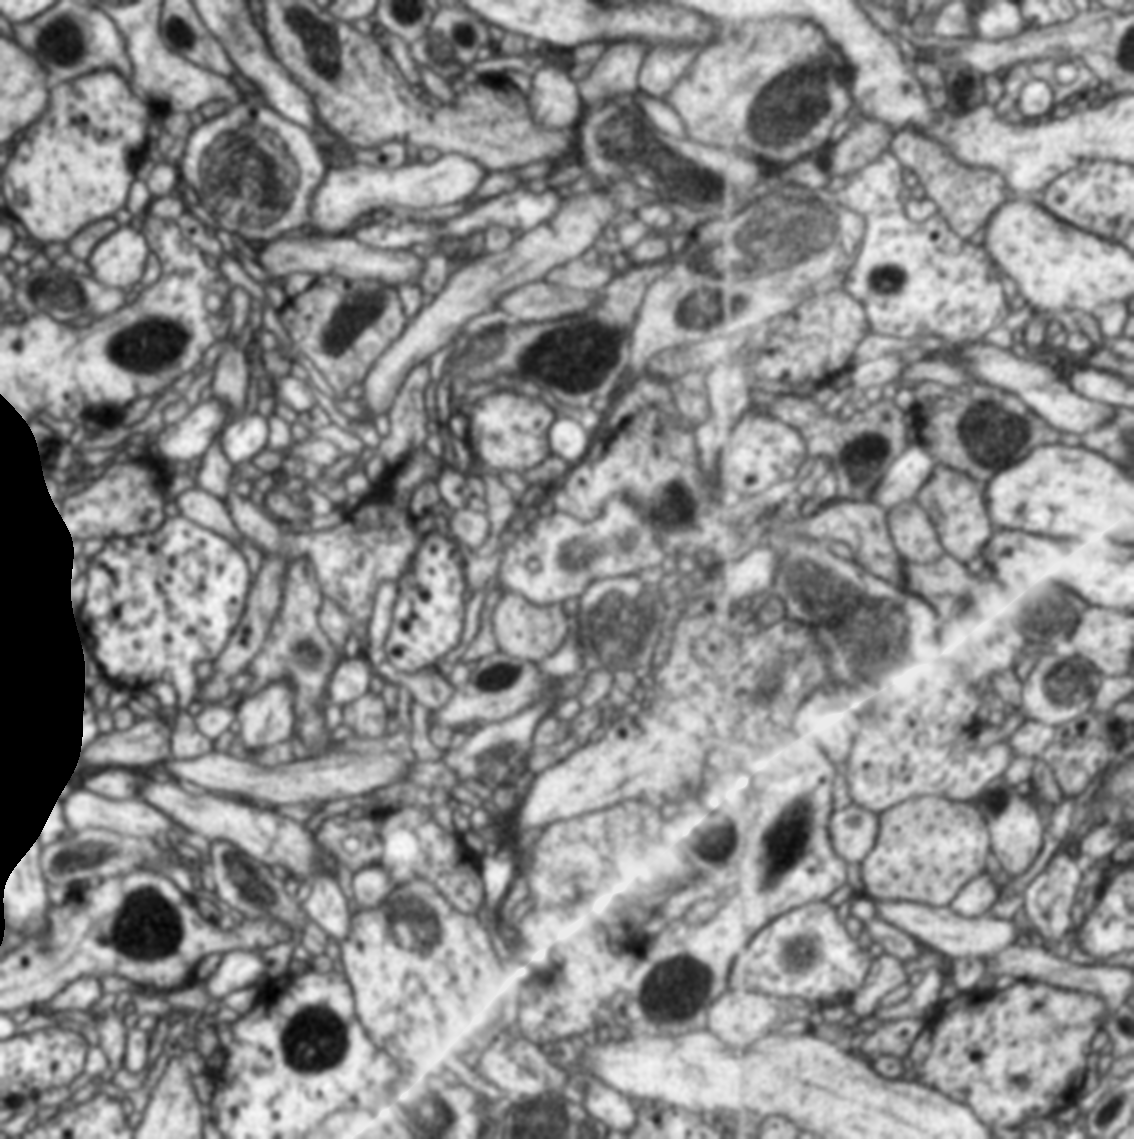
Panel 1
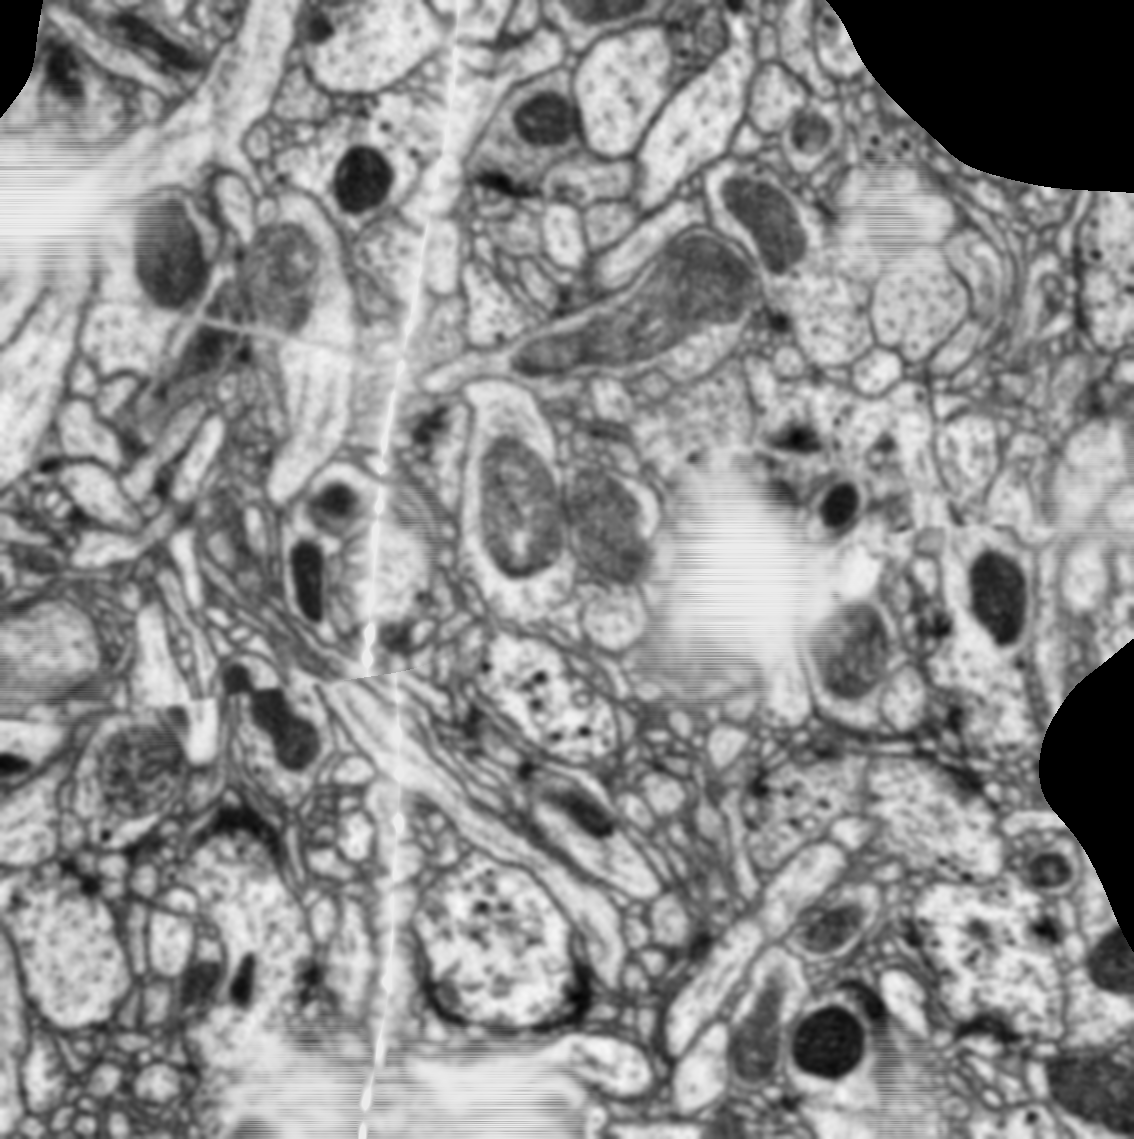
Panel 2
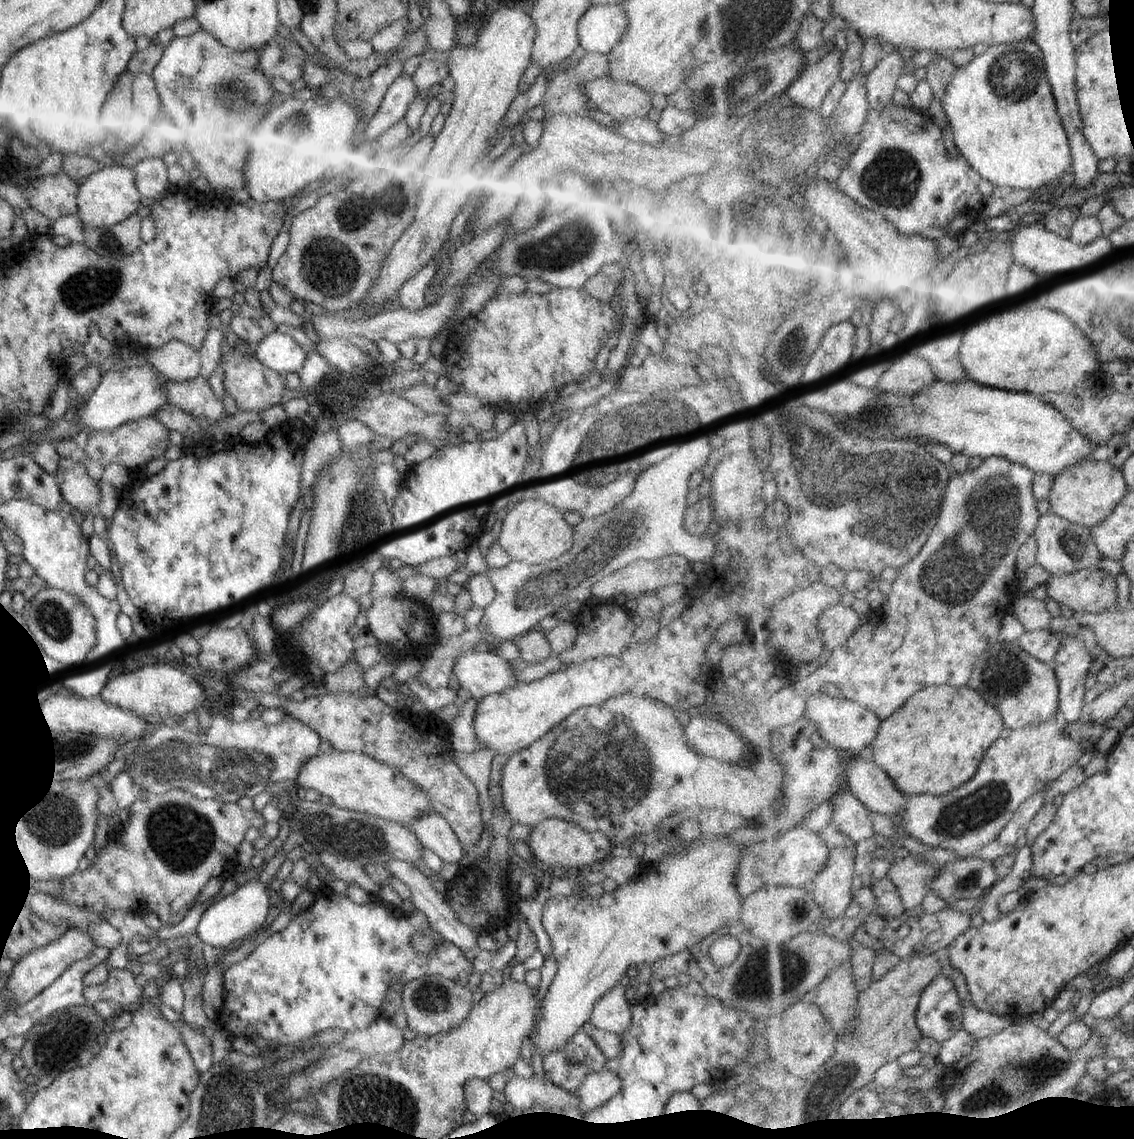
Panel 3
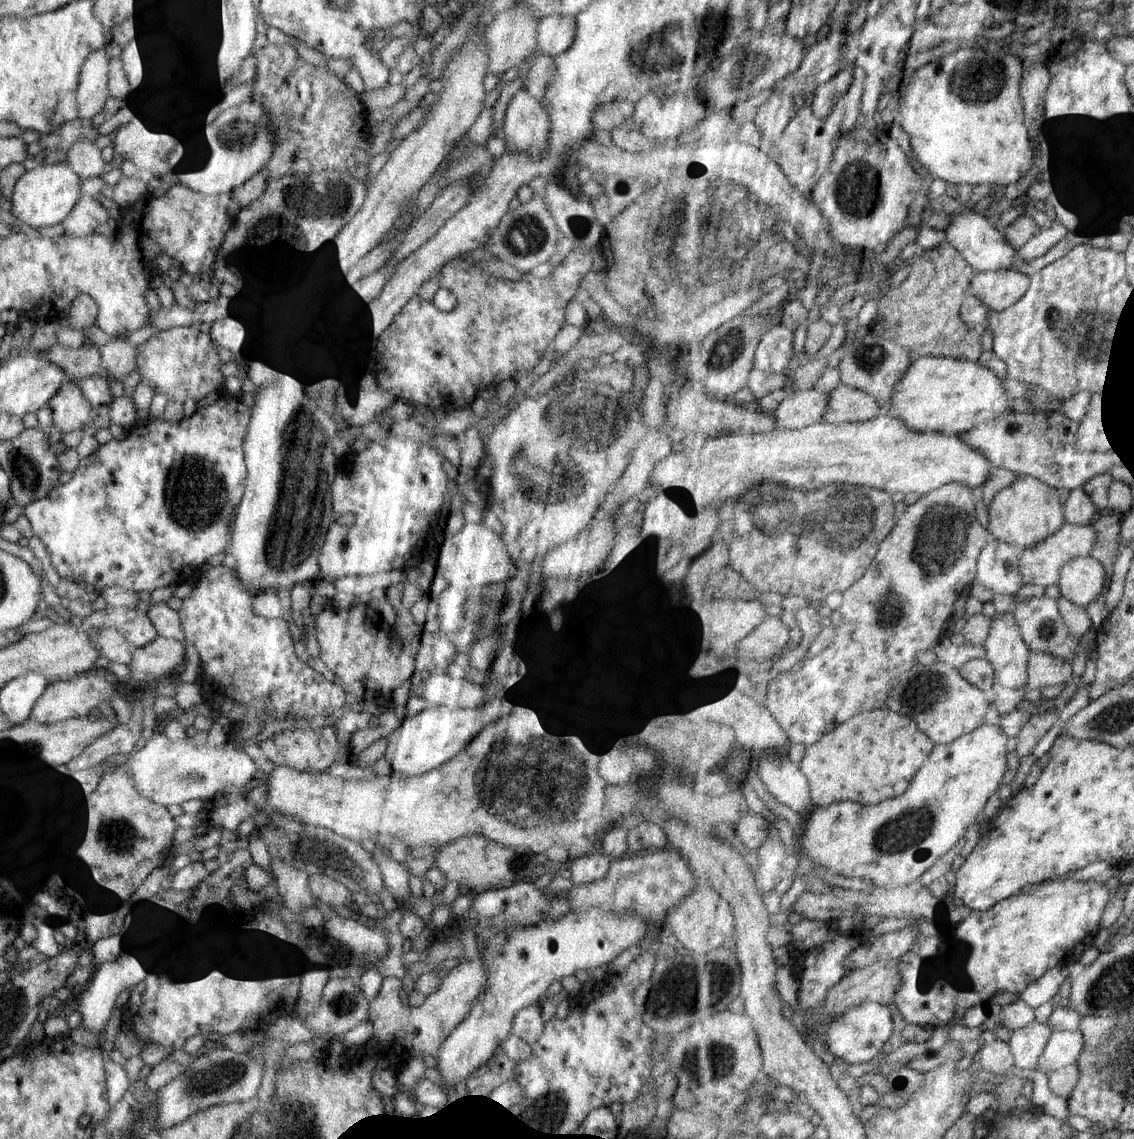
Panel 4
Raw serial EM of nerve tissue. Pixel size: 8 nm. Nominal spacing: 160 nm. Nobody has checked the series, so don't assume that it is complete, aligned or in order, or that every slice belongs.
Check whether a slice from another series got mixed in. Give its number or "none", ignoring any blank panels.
none

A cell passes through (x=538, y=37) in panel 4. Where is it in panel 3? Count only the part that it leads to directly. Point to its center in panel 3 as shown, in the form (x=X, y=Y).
(x=601, y=27)

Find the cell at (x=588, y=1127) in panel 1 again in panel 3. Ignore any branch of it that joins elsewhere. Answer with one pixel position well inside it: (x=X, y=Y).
(x=567, y=1067)

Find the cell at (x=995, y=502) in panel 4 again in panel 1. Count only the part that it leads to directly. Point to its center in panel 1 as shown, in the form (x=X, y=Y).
(x=1107, y=636)

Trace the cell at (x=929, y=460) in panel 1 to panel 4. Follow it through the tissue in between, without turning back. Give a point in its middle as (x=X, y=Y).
(x=798, y=411)

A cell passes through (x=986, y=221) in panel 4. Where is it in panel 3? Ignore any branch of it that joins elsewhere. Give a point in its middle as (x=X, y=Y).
(x=1043, y=250)

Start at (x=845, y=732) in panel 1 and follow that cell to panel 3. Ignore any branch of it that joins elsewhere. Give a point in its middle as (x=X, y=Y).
(x=838, y=625)

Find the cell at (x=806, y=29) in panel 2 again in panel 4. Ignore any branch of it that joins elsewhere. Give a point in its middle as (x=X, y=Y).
(x=1041, y=564)

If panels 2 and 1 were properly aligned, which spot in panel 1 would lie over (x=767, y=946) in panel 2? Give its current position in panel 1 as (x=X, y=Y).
(x=225, y=846)

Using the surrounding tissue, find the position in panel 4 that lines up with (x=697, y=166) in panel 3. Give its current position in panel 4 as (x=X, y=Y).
(x=665, y=166)

